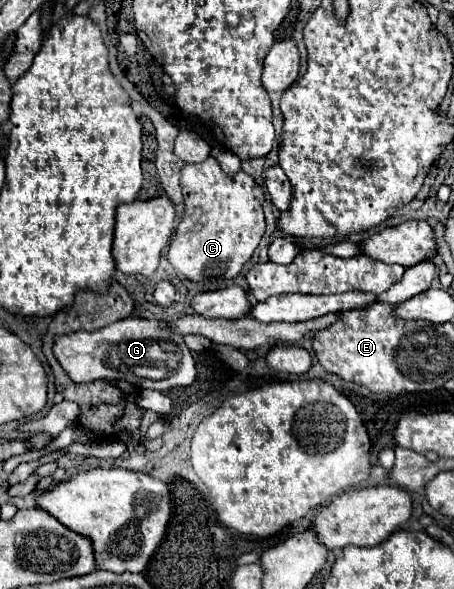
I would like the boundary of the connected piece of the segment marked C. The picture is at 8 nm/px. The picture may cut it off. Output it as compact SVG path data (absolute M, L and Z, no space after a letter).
M212 155L200 165L184 165L180 169L180 187L184 215L170 245L168 261L180 275L196 283L234 279L250 261L266 229L262 187L242 169L236 175L226 175Z

